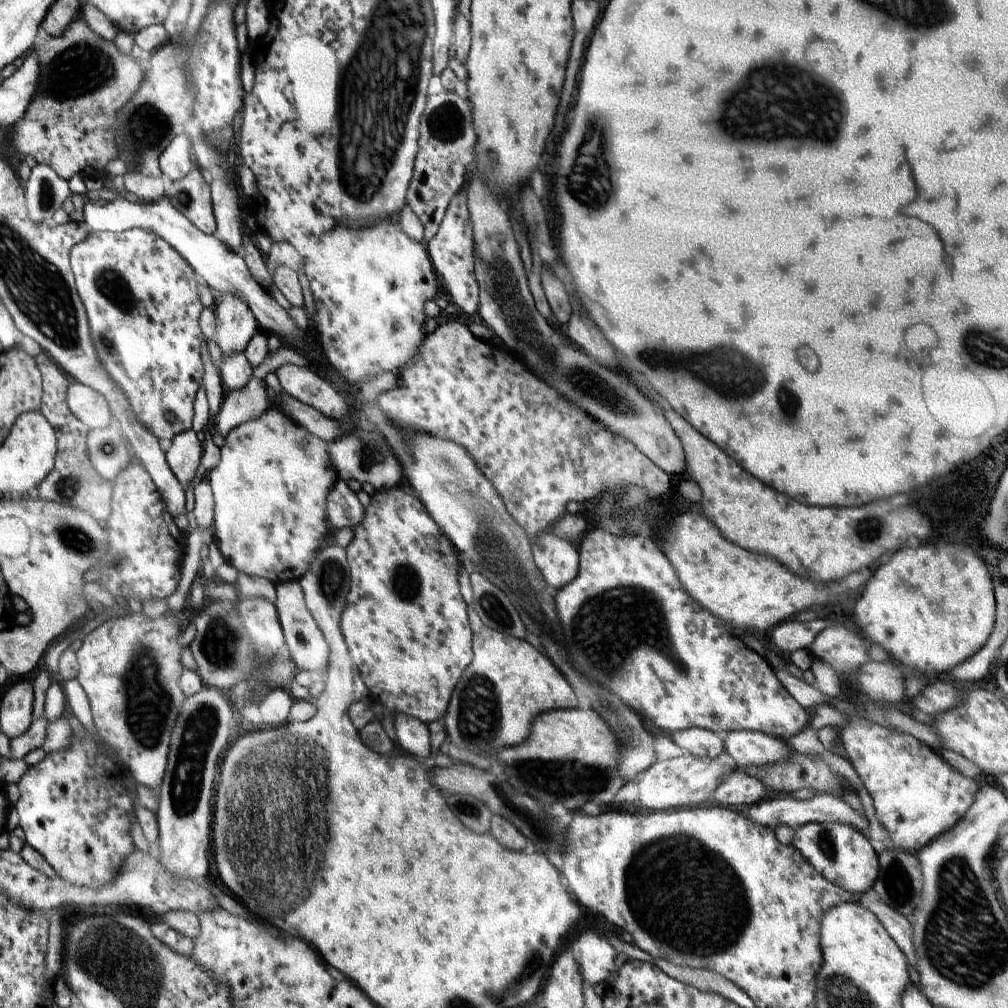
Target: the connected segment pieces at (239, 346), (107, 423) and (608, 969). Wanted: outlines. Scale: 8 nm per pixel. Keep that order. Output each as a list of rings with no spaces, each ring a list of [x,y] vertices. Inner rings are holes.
[[[211,289],[211,292],[216,301],[213,306],[216,318],[214,340],[218,348],[220,348],[222,358],[230,357],[237,353],[244,353],[259,328],[255,317],[252,315],[247,304],[241,302],[236,296],[218,293],[213,289]]]
[[[72,382],[66,392],[66,402],[72,414],[89,430],[114,426],[108,402],[92,388]]]
[[[584,932],[568,949],[580,966],[582,978],[591,985],[606,982],[615,968],[618,952],[614,950],[606,936]]]

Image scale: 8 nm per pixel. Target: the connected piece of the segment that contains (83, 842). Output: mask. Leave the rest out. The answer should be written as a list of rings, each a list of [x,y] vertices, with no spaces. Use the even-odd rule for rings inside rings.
[[[73,733],[71,746],[46,754],[44,760],[29,767],[16,783],[19,797],[14,808],[19,816],[19,826],[26,836],[25,842],[44,856],[57,876],[78,888],[102,888],[114,882],[124,860],[137,851],[131,834],[132,822],[137,820],[132,814],[137,802],[134,785],[128,770],[114,754],[107,758],[89,735],[80,739]]]

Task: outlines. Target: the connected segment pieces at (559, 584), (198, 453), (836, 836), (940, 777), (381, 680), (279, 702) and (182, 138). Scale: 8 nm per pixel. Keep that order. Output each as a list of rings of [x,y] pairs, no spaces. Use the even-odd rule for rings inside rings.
[[[540,532],[532,539],[534,563],[553,591],[568,586],[579,570],[579,550],[568,540],[560,540],[550,532]]]
[[[192,429],[178,434],[170,442],[170,449],[165,452],[168,467],[183,487],[187,488],[196,482],[202,471],[204,446],[199,442],[197,432]]]
[[[835,822],[805,824],[791,828],[794,830],[793,845],[828,882],[858,895],[873,888],[878,878],[879,858],[863,832],[847,824]]]
[[[860,716],[848,718],[852,721],[839,727],[838,736],[848,761],[872,797],[876,818],[894,846],[917,852],[965,817],[978,790],[977,779],[964,778],[942,756],[907,732],[878,726]]]
[[[399,487],[378,490],[372,496],[372,504],[363,508],[363,512],[363,520],[360,525],[352,528],[354,538],[352,538],[350,545],[345,548],[349,576],[351,577],[351,588],[340,620],[341,632],[346,640],[352,661],[358,668],[364,685],[371,693],[371,698],[376,698],[383,707],[387,707],[394,713],[412,716],[428,725],[431,721],[439,721],[444,718],[448,704],[452,700],[454,688],[460,681],[464,670],[473,660],[473,649],[471,646],[473,633],[470,629],[467,605],[461,596],[460,585],[457,580],[461,557],[455,550],[452,542],[428,515],[424,504],[416,495],[406,494]]]
[[[272,688],[259,700],[262,720],[268,726],[278,727],[286,725],[291,720],[291,707],[295,699],[291,693]]]
[[[190,132],[175,136],[158,160],[162,174],[172,182],[182,180],[192,169],[198,168],[190,142]]]

